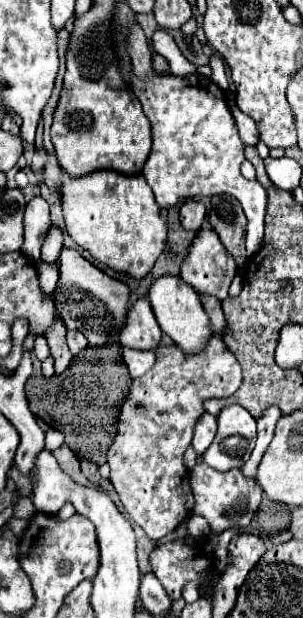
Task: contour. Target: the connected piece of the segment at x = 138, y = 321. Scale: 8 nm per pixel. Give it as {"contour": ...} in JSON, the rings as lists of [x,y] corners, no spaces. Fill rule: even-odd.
{"contour":[[[139,298],[127,312],[127,320],[121,328],[119,342],[127,348],[137,350],[155,350],[161,342],[161,328],[155,320],[151,304],[145,298]]]}

